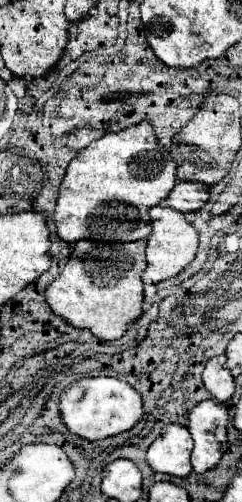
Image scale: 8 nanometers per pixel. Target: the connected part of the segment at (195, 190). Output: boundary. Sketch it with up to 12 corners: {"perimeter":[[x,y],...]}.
{"perimeter":[[178,180],[164,204],[186,214],[210,200],[202,182]]}

